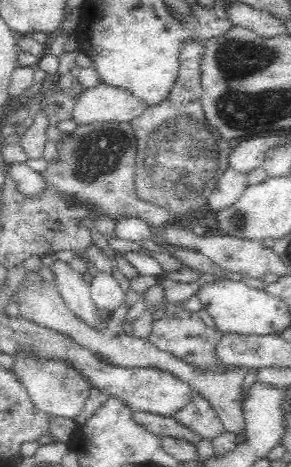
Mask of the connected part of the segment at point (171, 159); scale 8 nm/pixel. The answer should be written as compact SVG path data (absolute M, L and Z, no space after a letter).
M201 40L186 44L179 54L178 79L167 98L129 121L137 140L133 192L143 202L163 208L169 216L167 225L193 225L210 212L208 199L223 172L232 168L231 152L237 145L236 139L220 136L204 114L200 66L203 49Z

